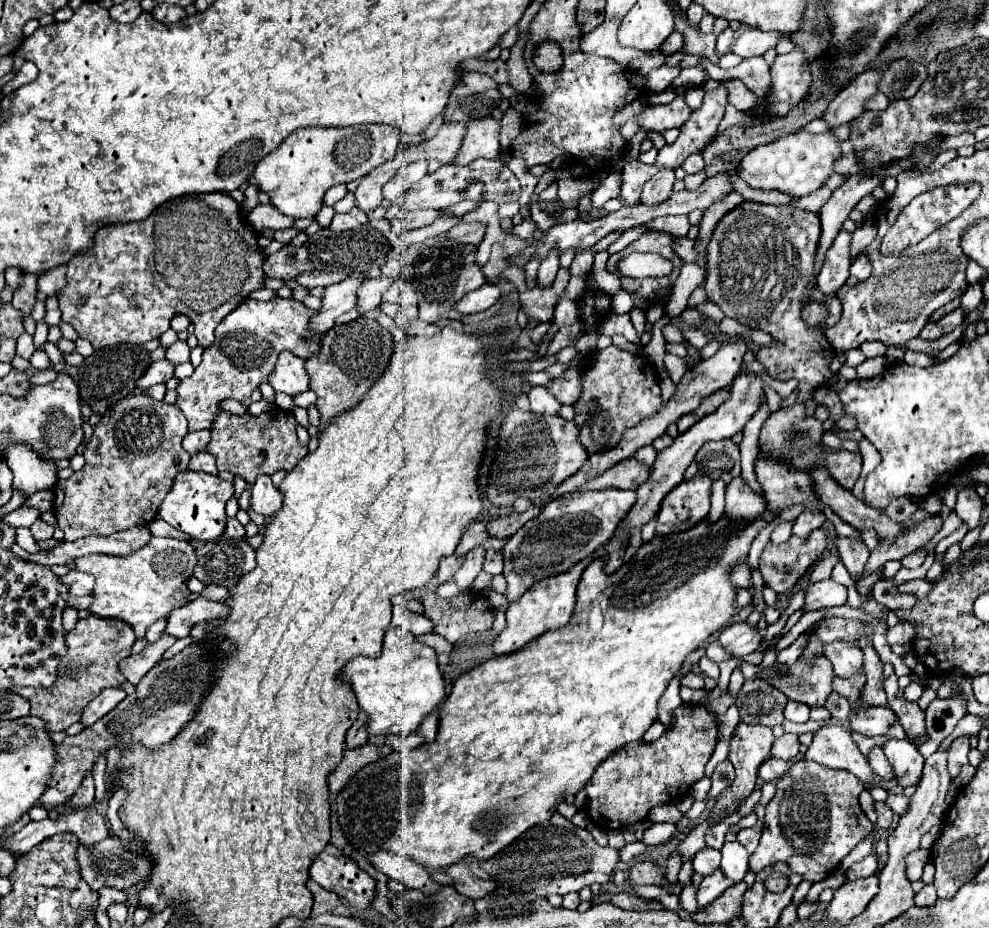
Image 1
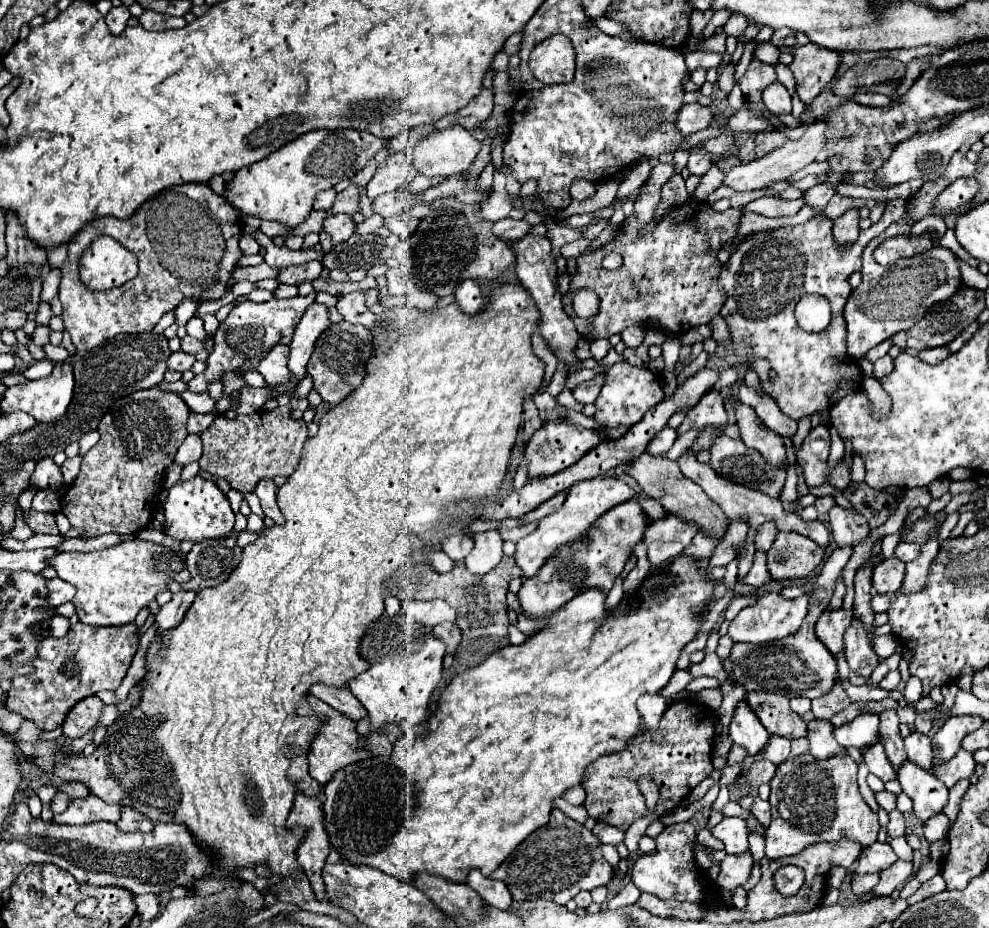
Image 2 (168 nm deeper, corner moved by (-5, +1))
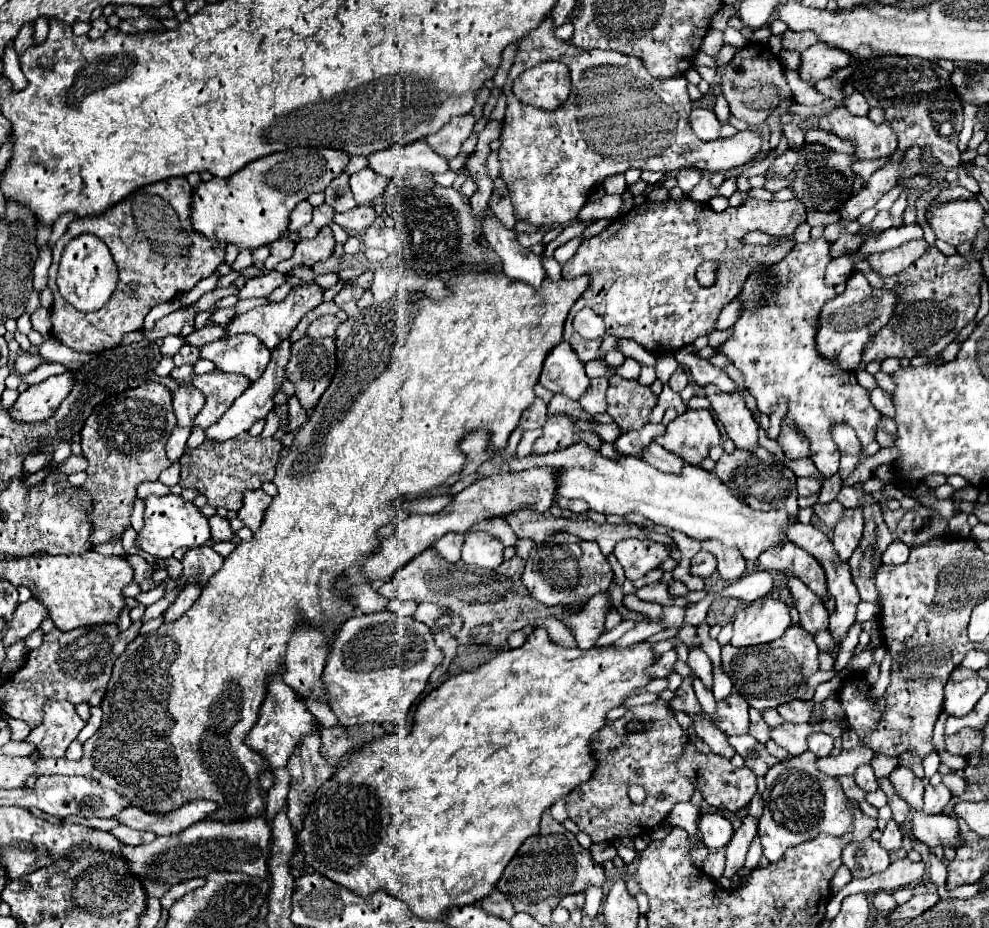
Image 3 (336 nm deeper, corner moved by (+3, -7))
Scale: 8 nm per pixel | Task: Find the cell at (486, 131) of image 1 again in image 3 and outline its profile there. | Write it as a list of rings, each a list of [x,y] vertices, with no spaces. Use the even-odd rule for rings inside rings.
[[[417,140],[409,146],[391,146],[369,156],[369,168],[385,178],[405,176],[411,168],[421,168],[425,172],[445,172],[447,160],[431,150],[425,140]]]

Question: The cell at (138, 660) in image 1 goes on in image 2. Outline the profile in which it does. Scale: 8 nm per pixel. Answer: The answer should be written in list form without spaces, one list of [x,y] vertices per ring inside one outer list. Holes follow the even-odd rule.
[[[179,592],[173,594],[173,600],[165,606],[161,606],[161,612],[155,616],[155,626],[157,632],[165,632],[165,630],[173,630],[181,624],[181,620],[185,618],[187,610],[191,608],[195,600],[195,592]]]

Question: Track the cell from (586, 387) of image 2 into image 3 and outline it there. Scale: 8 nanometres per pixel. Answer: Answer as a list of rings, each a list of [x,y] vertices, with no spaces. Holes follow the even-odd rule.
[[[593,378],[589,390],[585,392],[585,396],[581,396],[579,404],[585,408],[585,412],[589,414],[603,414],[607,410],[607,402],[605,402],[605,390],[609,386],[607,378]]]

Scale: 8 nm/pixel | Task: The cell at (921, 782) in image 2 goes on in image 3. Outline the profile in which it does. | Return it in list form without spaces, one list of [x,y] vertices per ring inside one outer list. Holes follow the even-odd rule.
[[[913,812],[911,832],[917,840],[931,848],[951,846],[957,850],[957,846],[961,846],[957,820],[951,816],[925,816],[923,812]]]

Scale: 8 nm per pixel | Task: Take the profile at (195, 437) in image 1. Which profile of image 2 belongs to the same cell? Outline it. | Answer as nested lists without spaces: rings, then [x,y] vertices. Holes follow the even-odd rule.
[[[191,412],[189,414],[189,422],[187,422],[187,432],[189,434],[201,434],[209,428],[209,424],[213,422],[215,414],[195,414]]]

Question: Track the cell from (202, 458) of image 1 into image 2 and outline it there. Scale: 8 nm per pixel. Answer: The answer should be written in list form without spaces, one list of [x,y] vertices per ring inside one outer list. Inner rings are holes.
[[[189,434],[181,448],[177,450],[175,462],[181,466],[187,466],[189,462],[197,462],[201,458],[201,438],[199,434]]]

